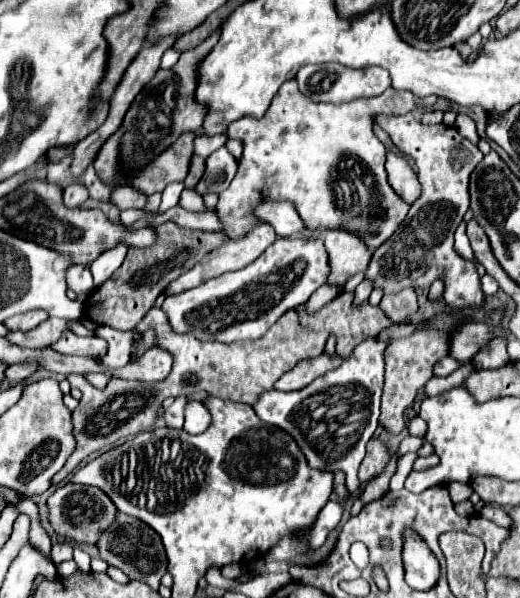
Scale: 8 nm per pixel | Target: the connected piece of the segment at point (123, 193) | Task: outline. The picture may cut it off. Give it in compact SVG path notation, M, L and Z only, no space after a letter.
M129 186L117 187L113 190L111 201L120 210L128 208L142 209L147 202L147 196Z

